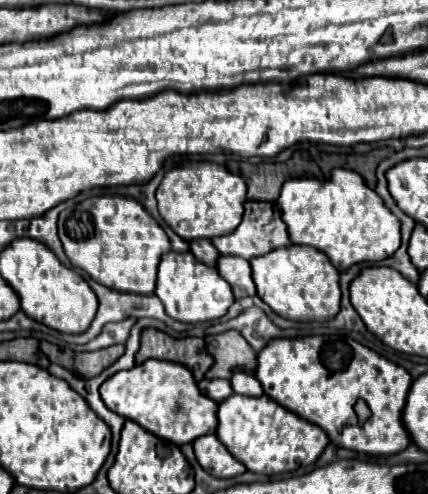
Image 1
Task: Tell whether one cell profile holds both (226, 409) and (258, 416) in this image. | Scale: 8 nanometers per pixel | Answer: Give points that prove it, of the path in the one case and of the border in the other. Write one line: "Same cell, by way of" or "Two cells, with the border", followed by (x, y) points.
Same cell, by way of (235, 404)

